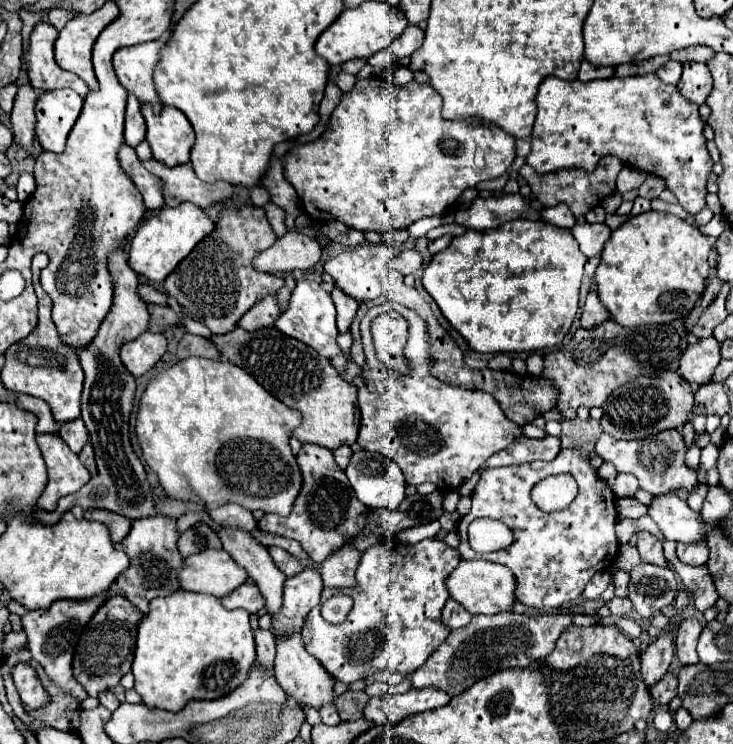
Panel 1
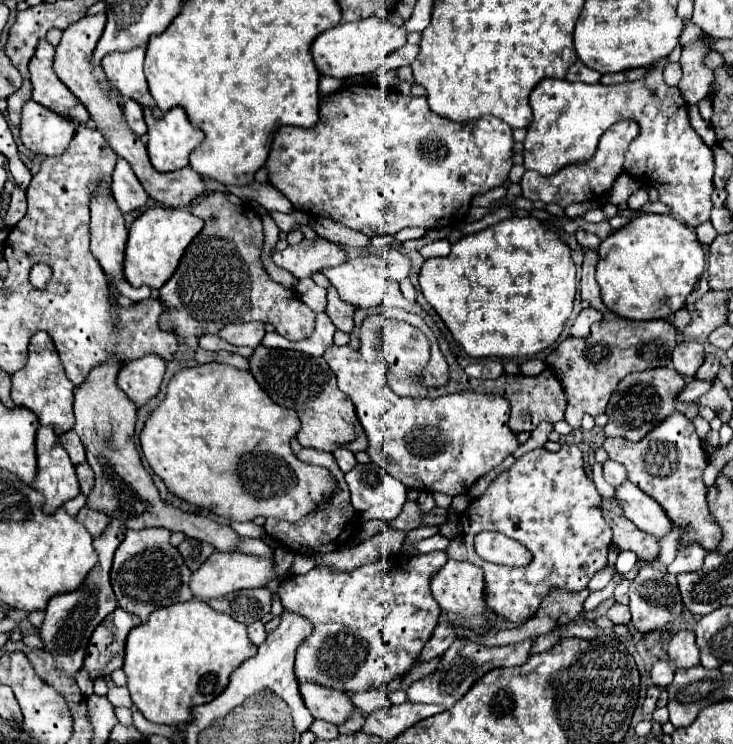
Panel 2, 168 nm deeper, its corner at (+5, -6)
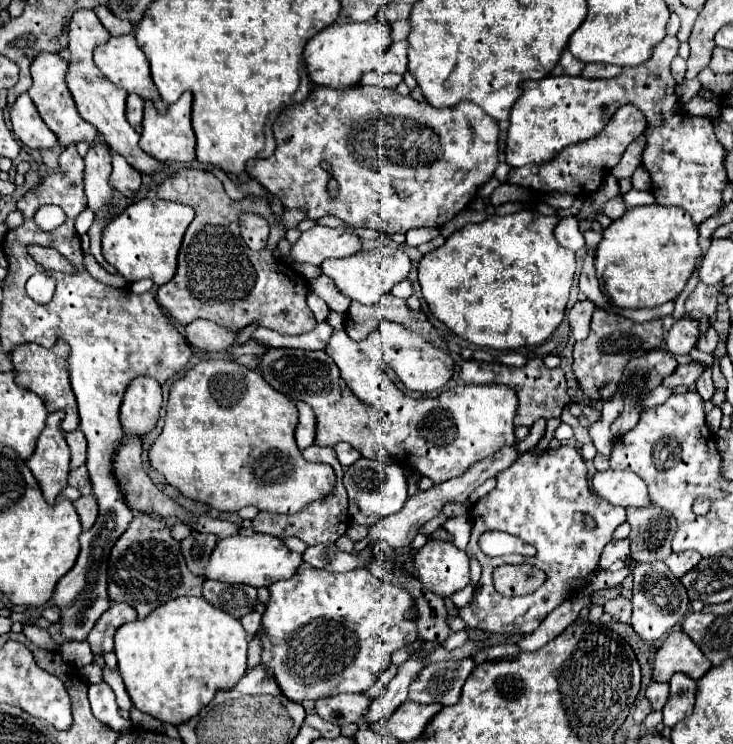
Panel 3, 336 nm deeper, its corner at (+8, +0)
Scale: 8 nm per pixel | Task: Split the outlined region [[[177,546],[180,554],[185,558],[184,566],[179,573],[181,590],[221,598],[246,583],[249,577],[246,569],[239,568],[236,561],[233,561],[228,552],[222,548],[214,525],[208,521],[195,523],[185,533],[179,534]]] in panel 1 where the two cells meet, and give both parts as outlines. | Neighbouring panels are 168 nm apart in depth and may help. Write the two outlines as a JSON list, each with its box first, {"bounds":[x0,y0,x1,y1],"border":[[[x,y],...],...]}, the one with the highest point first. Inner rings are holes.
[{"bounds":[177,521,222,558],"border":[[[208,521],[195,523],[185,533],[179,534],[177,546],[184,558],[194,556],[206,549],[222,548],[214,525]]]},{"bounds":[179,548,248,598],"border":[[[223,548],[206,549],[184,559],[179,583],[181,590],[221,598],[246,583],[248,577],[246,569],[239,568]]]}]

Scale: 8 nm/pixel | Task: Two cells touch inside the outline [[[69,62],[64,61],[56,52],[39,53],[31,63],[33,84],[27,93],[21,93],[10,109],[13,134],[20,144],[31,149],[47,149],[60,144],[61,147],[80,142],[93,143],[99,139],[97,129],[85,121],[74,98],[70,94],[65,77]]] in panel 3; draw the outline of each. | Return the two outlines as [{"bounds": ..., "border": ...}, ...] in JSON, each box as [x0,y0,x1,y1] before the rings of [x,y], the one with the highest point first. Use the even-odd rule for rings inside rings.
[{"bounds":[27,52,99,147],"border":[[[56,52],[39,53],[38,57],[31,63],[31,77],[33,84],[27,91],[34,105],[38,108],[38,113],[47,127],[56,135],[61,147],[77,144],[80,142],[93,143],[99,139],[97,129],[85,121],[80,113],[74,98],[70,94],[65,77],[69,62],[64,61]]]},{"bounds":[10,93,58,149],"border":[[[21,93],[10,109],[13,134],[20,144],[31,149],[47,149],[58,145],[57,137],[47,127],[28,93]]]}]

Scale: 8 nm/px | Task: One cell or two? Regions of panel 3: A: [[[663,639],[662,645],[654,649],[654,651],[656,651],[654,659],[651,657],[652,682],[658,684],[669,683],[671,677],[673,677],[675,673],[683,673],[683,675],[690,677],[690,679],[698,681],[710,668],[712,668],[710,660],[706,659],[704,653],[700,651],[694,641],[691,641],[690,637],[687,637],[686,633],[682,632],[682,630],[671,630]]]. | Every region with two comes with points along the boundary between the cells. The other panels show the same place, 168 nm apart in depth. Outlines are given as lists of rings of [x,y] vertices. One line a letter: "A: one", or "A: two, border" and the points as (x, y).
A: one

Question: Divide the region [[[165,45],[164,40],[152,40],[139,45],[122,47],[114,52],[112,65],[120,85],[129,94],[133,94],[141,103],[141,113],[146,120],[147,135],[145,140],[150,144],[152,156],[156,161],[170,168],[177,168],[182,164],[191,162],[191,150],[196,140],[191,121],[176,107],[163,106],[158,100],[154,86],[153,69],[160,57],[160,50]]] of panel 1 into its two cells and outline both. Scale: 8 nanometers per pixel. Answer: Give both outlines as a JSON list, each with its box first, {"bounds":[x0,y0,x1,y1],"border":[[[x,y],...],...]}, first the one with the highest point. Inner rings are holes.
[{"bounds":[112,40,164,114],"border":[[[152,40],[122,47],[112,56],[112,65],[120,85],[136,96],[141,104],[150,104],[155,114],[162,112],[163,103],[158,100],[153,69],[164,45],[164,40]]]},{"bounds":[141,104,196,168],"border":[[[141,104],[146,120],[147,135],[152,156],[170,168],[191,162],[191,150],[196,140],[191,121],[176,107],[163,106],[160,114],[153,113],[150,104]]]}]

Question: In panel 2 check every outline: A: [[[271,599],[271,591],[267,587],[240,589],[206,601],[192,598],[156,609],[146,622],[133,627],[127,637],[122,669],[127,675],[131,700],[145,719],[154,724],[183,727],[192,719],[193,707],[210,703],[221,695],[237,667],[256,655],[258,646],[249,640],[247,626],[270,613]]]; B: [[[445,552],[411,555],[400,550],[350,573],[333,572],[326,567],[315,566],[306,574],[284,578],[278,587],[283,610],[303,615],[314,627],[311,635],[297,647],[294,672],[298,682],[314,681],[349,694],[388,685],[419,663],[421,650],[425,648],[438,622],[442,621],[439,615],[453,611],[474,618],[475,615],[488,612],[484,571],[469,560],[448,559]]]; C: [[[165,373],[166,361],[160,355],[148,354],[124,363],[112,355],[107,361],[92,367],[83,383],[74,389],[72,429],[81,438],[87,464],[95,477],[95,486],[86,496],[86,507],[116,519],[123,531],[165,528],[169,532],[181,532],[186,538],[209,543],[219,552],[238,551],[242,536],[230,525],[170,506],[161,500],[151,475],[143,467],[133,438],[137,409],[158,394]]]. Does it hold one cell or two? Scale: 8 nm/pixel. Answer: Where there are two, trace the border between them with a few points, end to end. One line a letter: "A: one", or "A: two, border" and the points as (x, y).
A: two, border (206, 601), (211, 607), (230, 614), (246, 626)
B: two, border (448, 559), (430, 579), (429, 583), (430, 593), (443, 613)
C: two, border (123, 363), (118, 370), (116, 383), (138, 407)

